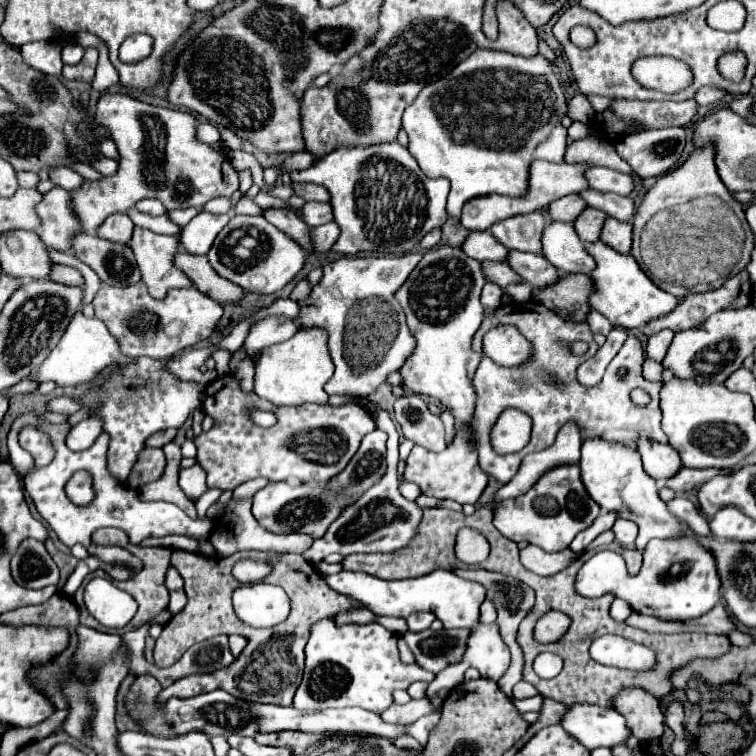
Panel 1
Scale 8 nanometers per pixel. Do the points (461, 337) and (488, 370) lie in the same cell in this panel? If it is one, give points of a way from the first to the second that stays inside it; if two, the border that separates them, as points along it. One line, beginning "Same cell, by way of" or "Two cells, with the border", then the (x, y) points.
Two cells, with the border (478, 449), (478, 440), (476, 434), (474, 433), (474, 415), (477, 395), (472, 381), (473, 376), (477, 371), (479, 362), (481, 361), (482, 355)

